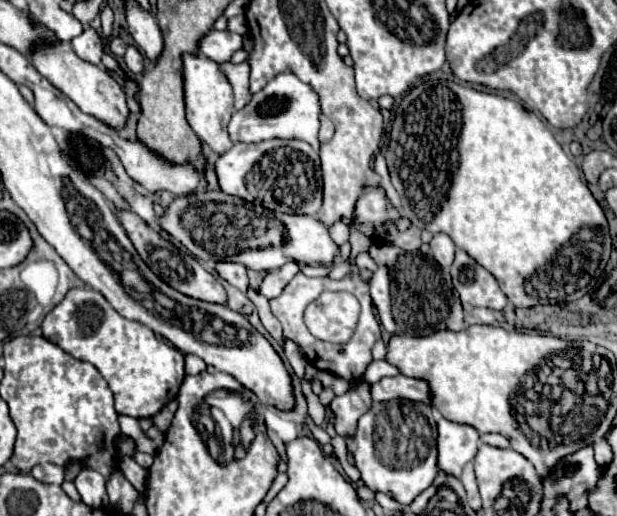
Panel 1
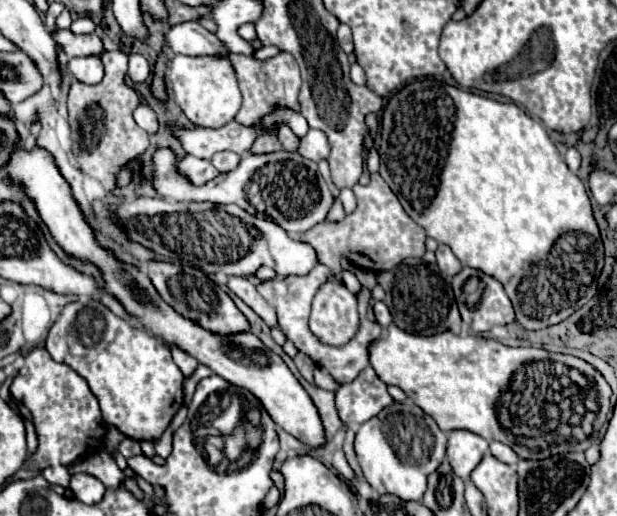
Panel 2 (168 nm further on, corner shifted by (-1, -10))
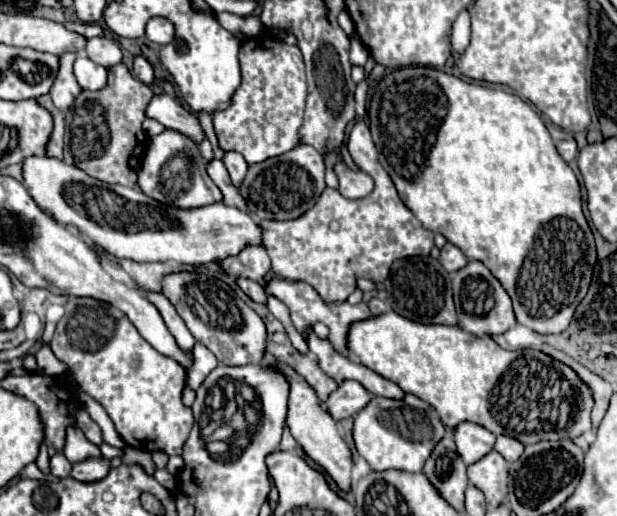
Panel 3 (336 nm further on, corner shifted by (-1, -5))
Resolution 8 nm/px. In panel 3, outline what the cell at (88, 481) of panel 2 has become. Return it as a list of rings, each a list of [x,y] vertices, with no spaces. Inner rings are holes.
[[[91,457],[91,459],[85,459],[85,461],[79,461],[73,465],[73,471],[71,475],[77,479],[77,481],[99,481],[103,479],[107,473],[109,473],[111,465],[105,457]]]

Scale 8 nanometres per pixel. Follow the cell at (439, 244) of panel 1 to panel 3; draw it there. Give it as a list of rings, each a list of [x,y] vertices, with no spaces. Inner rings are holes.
[[[445,243],[445,247],[441,249],[439,261],[441,261],[441,265],[443,265],[449,273],[453,273],[453,271],[457,271],[457,269],[461,269],[461,267],[467,265],[467,257],[465,257],[465,255],[461,253],[461,249],[457,249],[453,243]]]

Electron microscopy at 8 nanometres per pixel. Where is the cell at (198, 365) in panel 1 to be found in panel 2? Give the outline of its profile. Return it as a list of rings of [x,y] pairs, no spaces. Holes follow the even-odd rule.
[[[171,346],[171,352],[173,352],[173,360],[175,360],[175,364],[179,366],[179,370],[183,372],[183,376],[185,378],[189,378],[189,376],[193,376],[193,372],[197,370],[197,360],[195,358],[191,358],[189,354],[185,354],[183,350],[177,350],[175,346]]]

